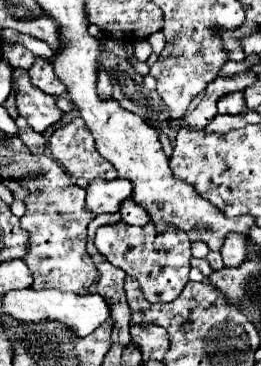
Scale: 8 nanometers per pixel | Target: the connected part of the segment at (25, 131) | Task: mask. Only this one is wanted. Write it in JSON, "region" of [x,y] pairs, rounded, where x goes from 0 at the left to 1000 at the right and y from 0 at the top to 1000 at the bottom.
{"region":[[[92,320],[61,325],[61,347],[69,347],[69,374],[92,385],[92,396],[130,418],[130,423],[161,423],[176,407],[176,385],[153,363],[123,358],[123,347],[107,347]]]}

